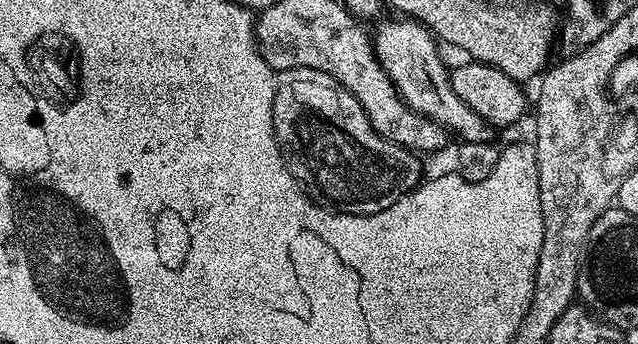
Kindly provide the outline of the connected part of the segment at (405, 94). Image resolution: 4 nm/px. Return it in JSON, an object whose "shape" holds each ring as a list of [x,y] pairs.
{"shape":[[[413,19],[398,20],[402,21],[386,21],[372,33],[372,44],[382,70],[390,76],[406,106],[416,110],[421,117],[440,123],[462,141],[468,137],[486,137],[486,133],[482,133],[485,119],[476,115],[476,111],[452,91],[448,65],[438,58],[440,45],[434,34]]]}

